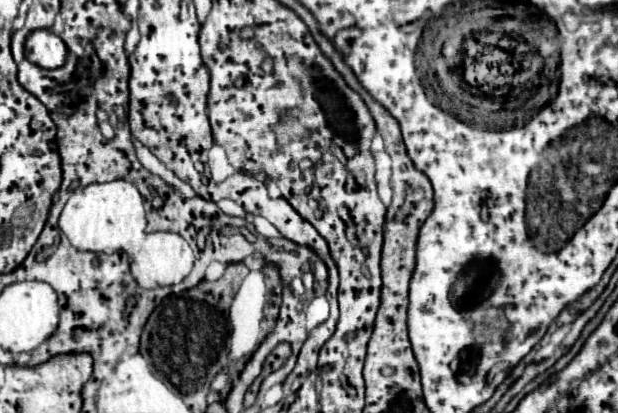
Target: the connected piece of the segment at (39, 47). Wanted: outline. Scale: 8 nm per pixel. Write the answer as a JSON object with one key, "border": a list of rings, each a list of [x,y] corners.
{"border":[[[37,29],[25,41],[25,55],[31,63],[43,69],[57,69],[67,59],[67,45],[47,29]]]}

